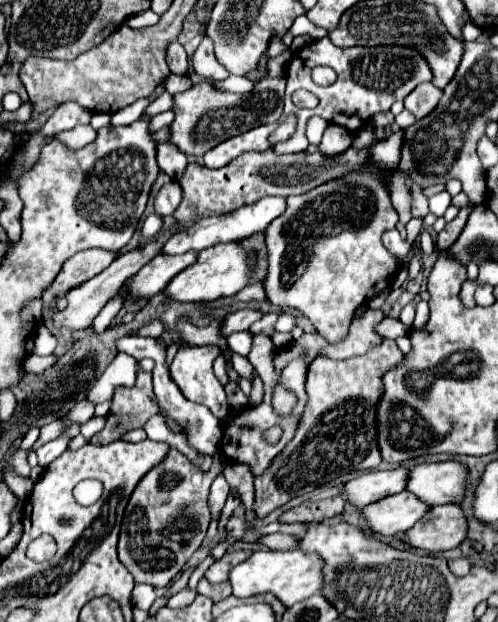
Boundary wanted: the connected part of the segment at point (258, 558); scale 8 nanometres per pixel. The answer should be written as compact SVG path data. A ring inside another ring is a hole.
M300 548L296 550L258 550L254 552L246 562L238 564L230 572L230 584L232 584L232 594L238 598L248 598L252 594L262 594L262 592L274 592L278 600L284 606L294 606L296 602L302 602L310 598L312 594L322 592L324 588L324 560L318 554L304 552Z

